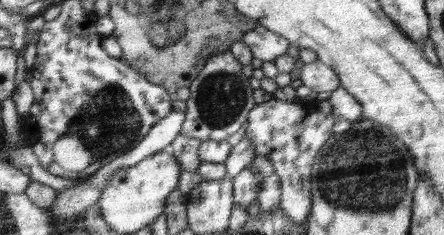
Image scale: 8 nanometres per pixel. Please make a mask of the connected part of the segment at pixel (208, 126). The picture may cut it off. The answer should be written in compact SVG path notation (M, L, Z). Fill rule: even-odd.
M229 50L212 54L198 77L190 83L189 89L186 119L180 133L202 141L220 142L238 132L244 123L248 122L249 112L255 105L249 78L242 74L242 65Z

